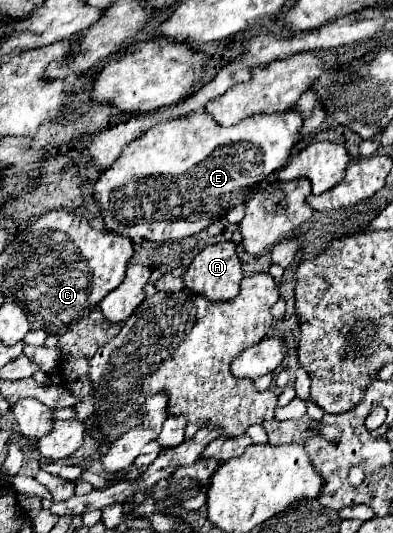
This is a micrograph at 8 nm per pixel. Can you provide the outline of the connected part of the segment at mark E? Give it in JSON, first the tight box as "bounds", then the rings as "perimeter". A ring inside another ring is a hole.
{"bounds":[94,109,304,241],"perimeter":[[[294,109],[284,113],[256,113],[230,127],[220,127],[212,117],[208,117],[208,113],[196,111],[148,129],[140,139],[124,149],[114,165],[102,171],[94,185],[94,197],[100,205],[106,227],[118,235],[132,237],[132,241],[182,239],[202,231],[212,221],[224,217],[232,207],[244,203],[256,189],[256,183],[288,163],[294,145],[302,137],[302,125],[304,117]]]}

